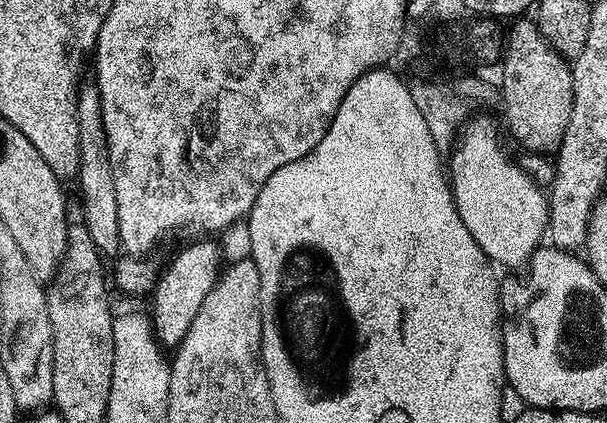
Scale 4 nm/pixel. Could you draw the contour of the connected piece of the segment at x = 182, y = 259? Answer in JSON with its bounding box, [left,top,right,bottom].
[151,239,223,351]

